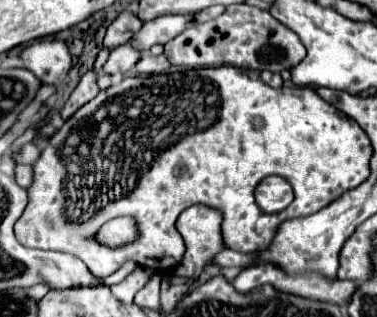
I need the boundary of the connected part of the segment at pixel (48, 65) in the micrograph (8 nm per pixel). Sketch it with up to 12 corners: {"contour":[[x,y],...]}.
{"contour":[[63,40],[33,42],[21,52],[25,68],[55,84],[71,68]]}

